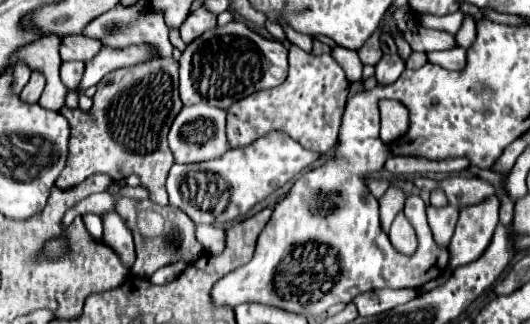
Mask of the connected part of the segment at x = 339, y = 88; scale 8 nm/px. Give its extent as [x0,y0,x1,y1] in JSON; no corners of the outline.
[226,46,350,154]

